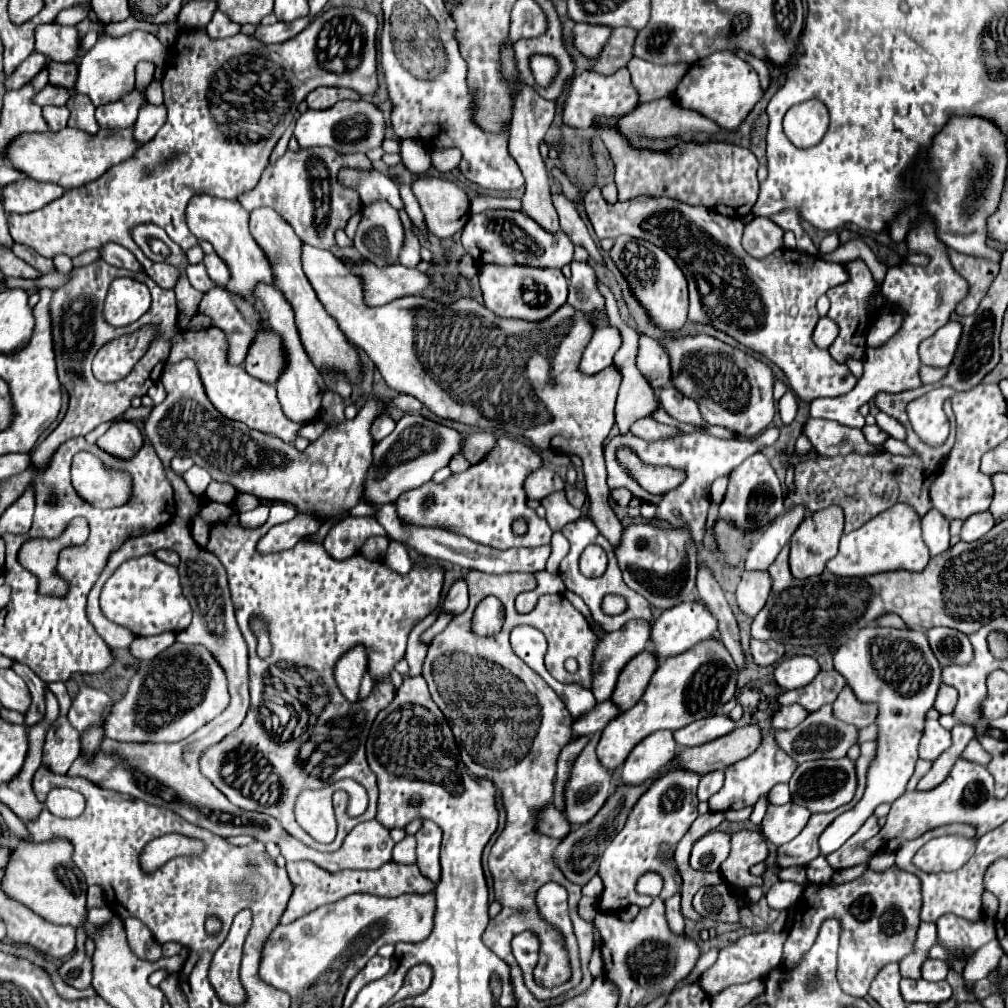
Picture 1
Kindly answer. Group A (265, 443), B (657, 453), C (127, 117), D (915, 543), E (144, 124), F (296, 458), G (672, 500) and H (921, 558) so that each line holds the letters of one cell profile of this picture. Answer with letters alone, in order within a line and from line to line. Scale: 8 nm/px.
A F
B G
C
D H
E

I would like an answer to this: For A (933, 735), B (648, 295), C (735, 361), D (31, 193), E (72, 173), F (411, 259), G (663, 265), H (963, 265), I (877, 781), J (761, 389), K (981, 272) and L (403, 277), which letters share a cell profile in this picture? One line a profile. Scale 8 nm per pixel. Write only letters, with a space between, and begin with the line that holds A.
A
B G
C J
D
E
F
H K
I
L

